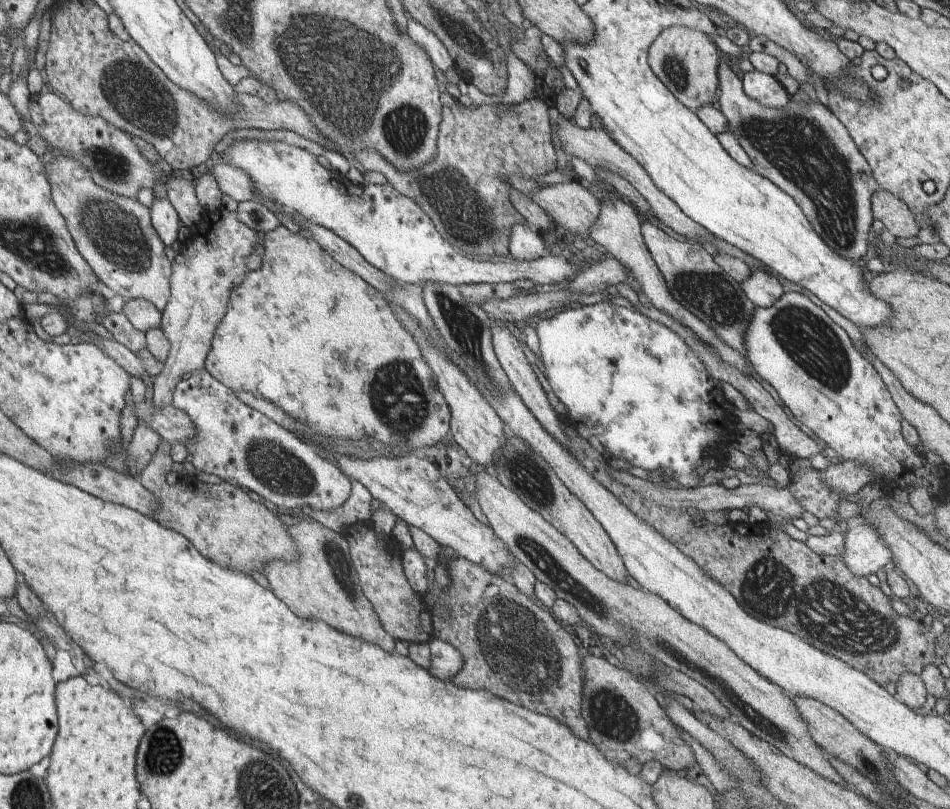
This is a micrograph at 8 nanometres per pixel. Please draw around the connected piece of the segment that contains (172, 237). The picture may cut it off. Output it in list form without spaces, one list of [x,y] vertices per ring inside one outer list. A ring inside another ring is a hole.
[[[166,197],[154,198],[149,209],[154,230],[161,236],[166,246],[171,246],[178,239],[180,220],[170,200]]]

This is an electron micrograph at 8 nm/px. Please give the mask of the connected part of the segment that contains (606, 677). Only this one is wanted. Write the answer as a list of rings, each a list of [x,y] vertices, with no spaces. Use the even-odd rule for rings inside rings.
[[[592,653],[582,658],[582,668],[585,682],[581,714],[589,730],[588,740],[606,759],[619,767],[630,758],[642,766],[658,760],[665,770],[676,774],[697,770],[694,753],[684,744],[676,726],[668,720],[667,712],[630,670],[611,664],[610,657],[596,657]]]

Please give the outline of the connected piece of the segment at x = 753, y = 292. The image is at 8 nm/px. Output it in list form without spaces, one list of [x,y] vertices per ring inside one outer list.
[[[760,268],[751,270],[750,276],[742,282],[741,286],[757,308],[773,306],[784,296],[780,280]]]

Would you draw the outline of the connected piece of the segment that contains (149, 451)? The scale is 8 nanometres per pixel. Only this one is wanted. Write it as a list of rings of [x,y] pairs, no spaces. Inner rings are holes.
[[[145,422],[139,424],[132,442],[128,446],[128,452],[130,452],[128,472],[130,472],[131,476],[140,479],[143,467],[154,458],[154,452],[156,452],[161,440],[161,437]]]

